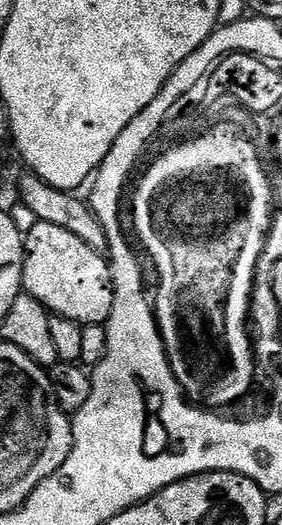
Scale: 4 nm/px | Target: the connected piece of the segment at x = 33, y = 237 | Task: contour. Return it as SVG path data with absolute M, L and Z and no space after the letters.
M37 221L24 241L23 294L34 297L52 315L61 315L81 325L107 324L114 305L112 274L107 258L78 241L74 233Z

